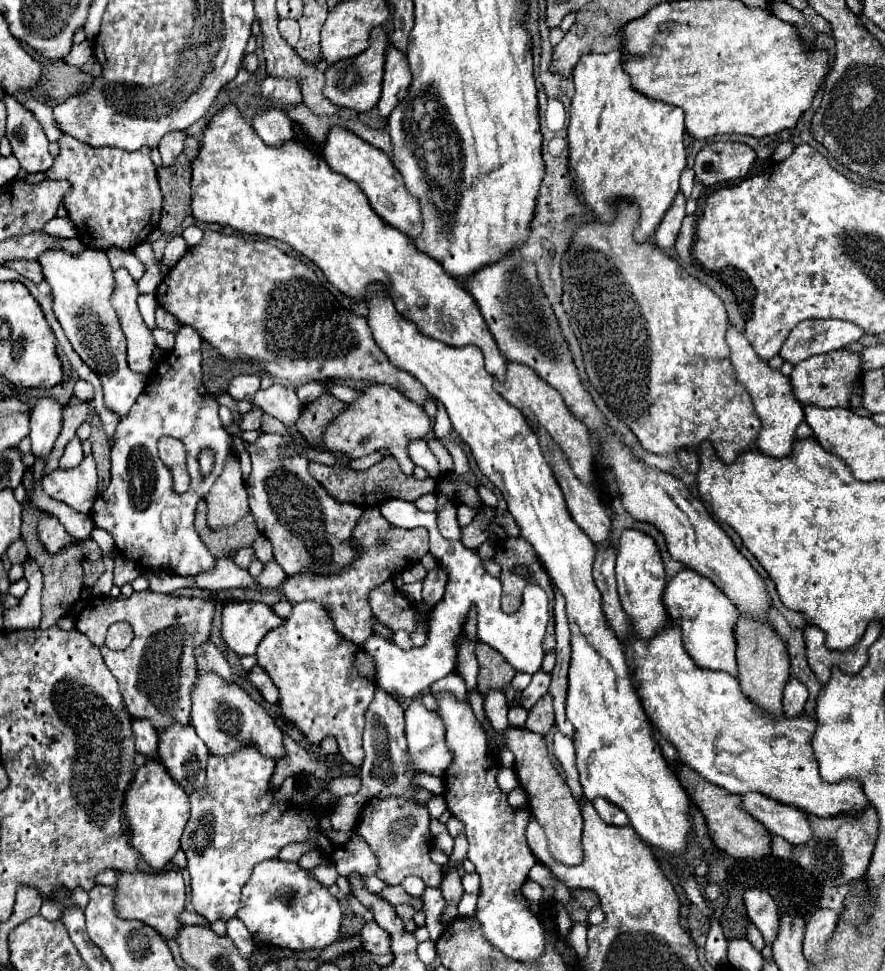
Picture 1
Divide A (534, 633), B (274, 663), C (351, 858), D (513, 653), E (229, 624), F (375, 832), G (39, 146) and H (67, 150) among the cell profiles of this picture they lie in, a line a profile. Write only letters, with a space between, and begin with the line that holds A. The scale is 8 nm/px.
A D
B
C
E
F
G
H

